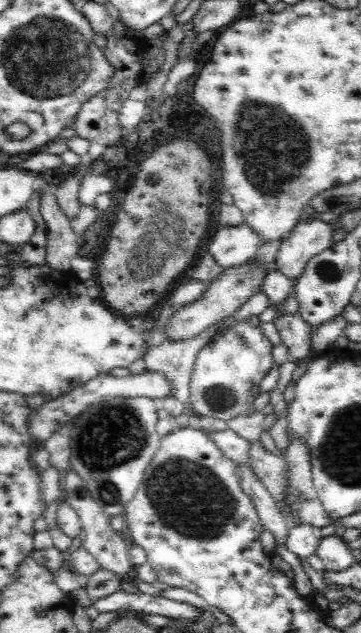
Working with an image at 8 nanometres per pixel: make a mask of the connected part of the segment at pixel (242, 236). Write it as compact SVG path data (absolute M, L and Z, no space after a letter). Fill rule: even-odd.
M244 223L236 227L217 226L208 252L225 268L253 258L261 247L262 239Z

